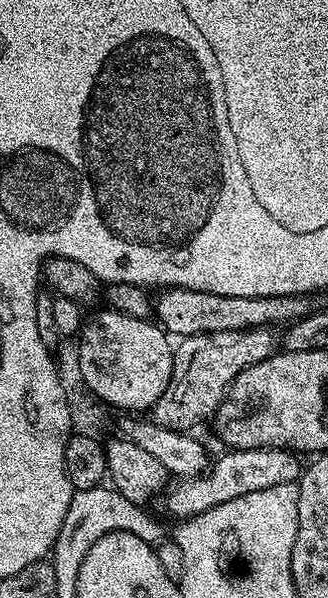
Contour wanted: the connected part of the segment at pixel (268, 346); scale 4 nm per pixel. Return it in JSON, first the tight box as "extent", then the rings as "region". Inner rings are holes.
{"extent":[150,327,278,432],"region":[[[247,327],[218,333],[185,335],[175,344],[166,393],[150,409],[152,422],[171,431],[191,432],[203,419],[211,420],[228,386],[250,365],[277,354],[278,335],[272,327]]]}

